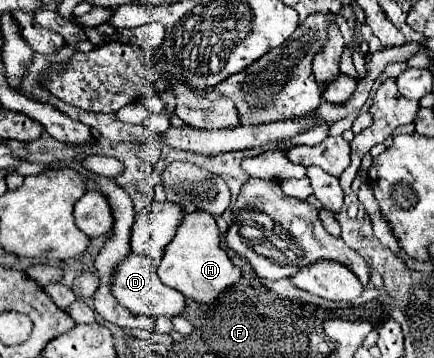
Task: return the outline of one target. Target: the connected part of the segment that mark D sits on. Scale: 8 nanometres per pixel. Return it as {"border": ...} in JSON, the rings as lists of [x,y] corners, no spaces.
{"border":[[[129,253],[123,261],[119,261],[119,265],[115,267],[115,271],[111,275],[111,291],[113,291],[115,299],[135,315],[173,317],[173,315],[179,315],[185,307],[185,297],[179,291],[161,283],[161,279],[157,275],[157,263],[147,259],[145,255],[141,257],[141,255]]]}

